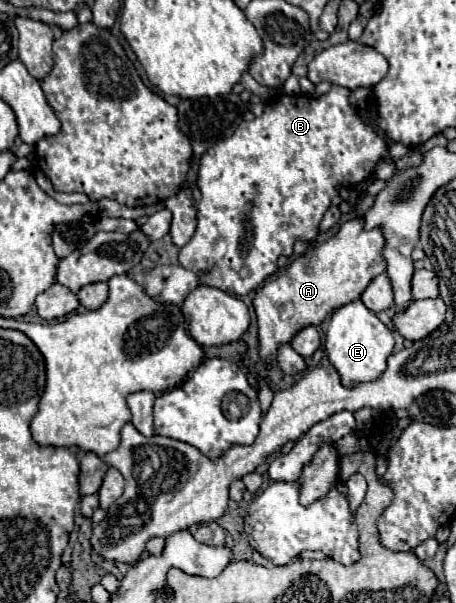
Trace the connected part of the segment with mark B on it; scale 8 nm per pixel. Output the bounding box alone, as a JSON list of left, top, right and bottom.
[179,85,391,297]

